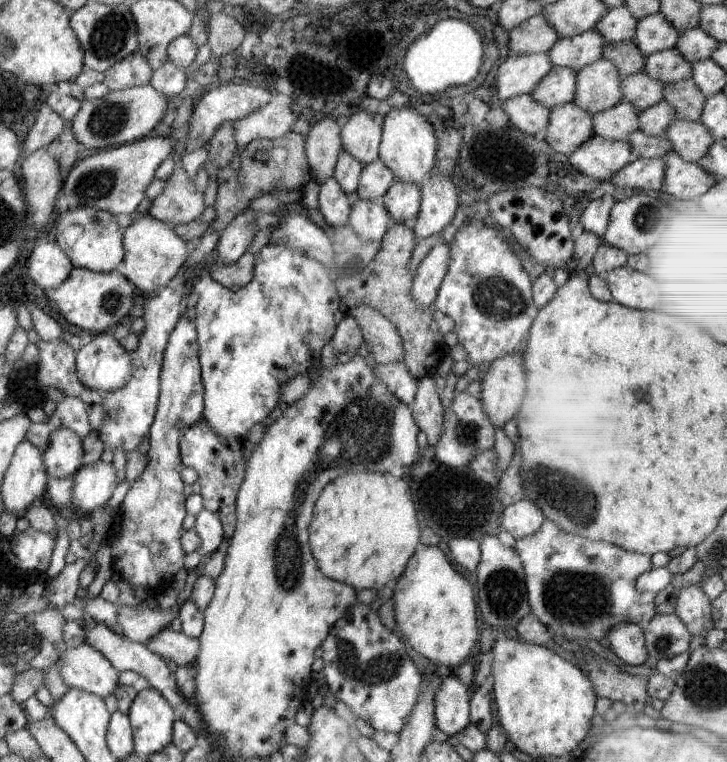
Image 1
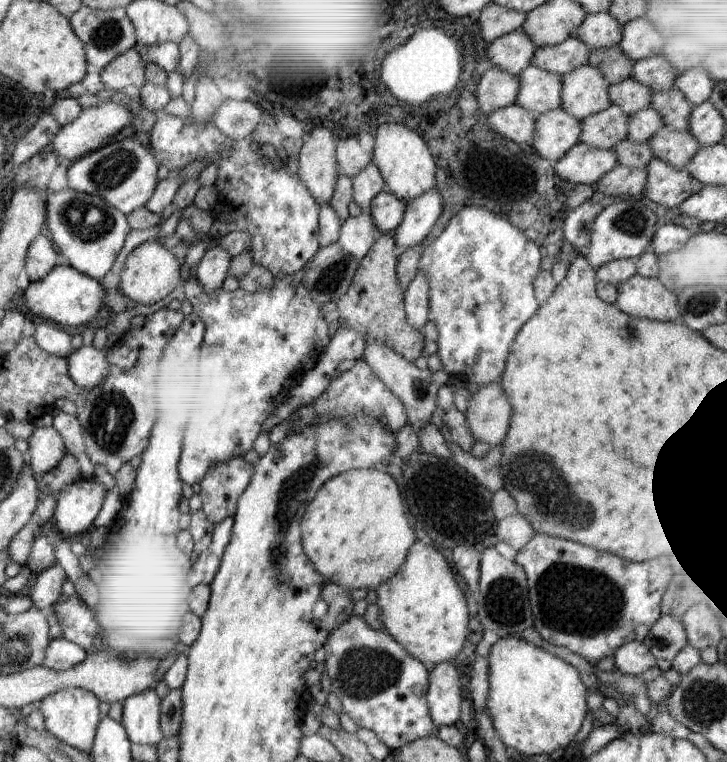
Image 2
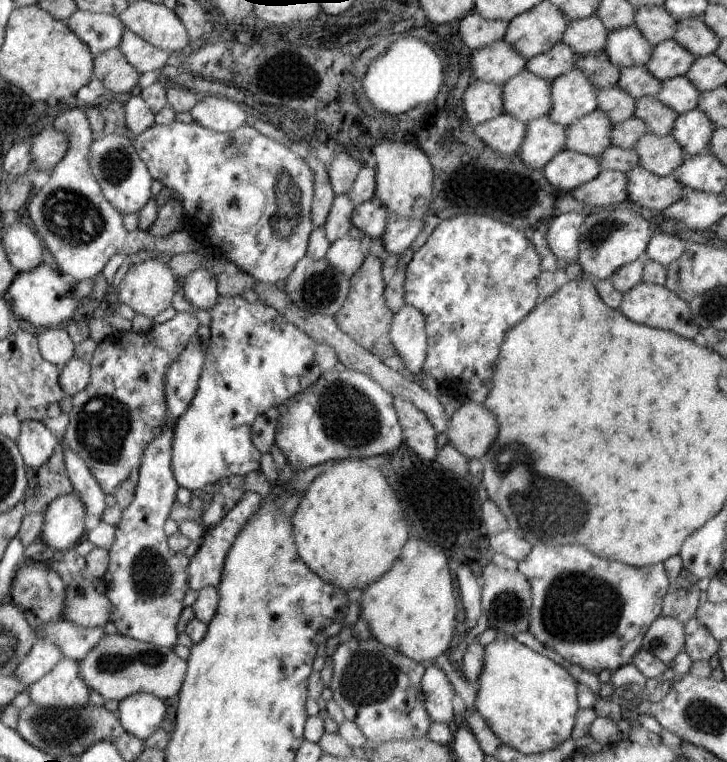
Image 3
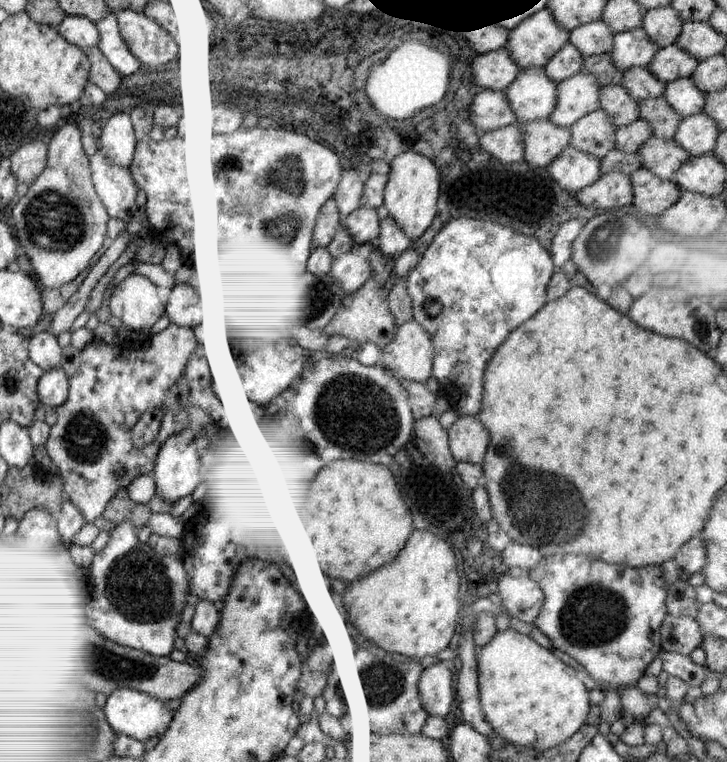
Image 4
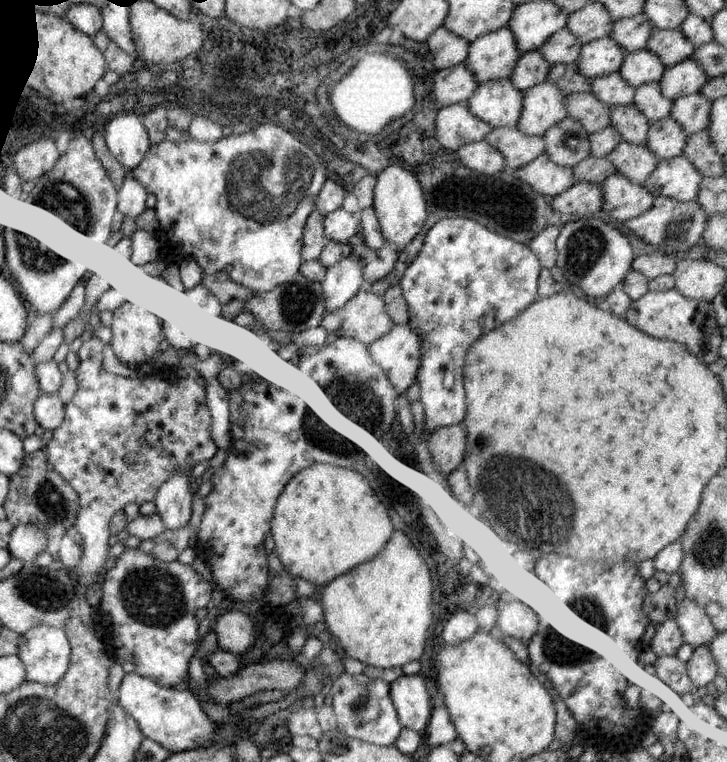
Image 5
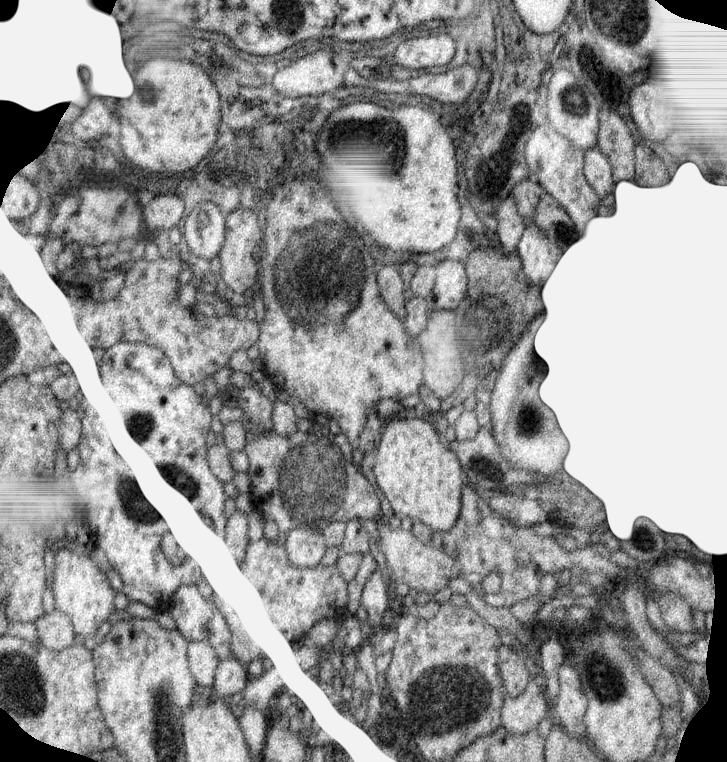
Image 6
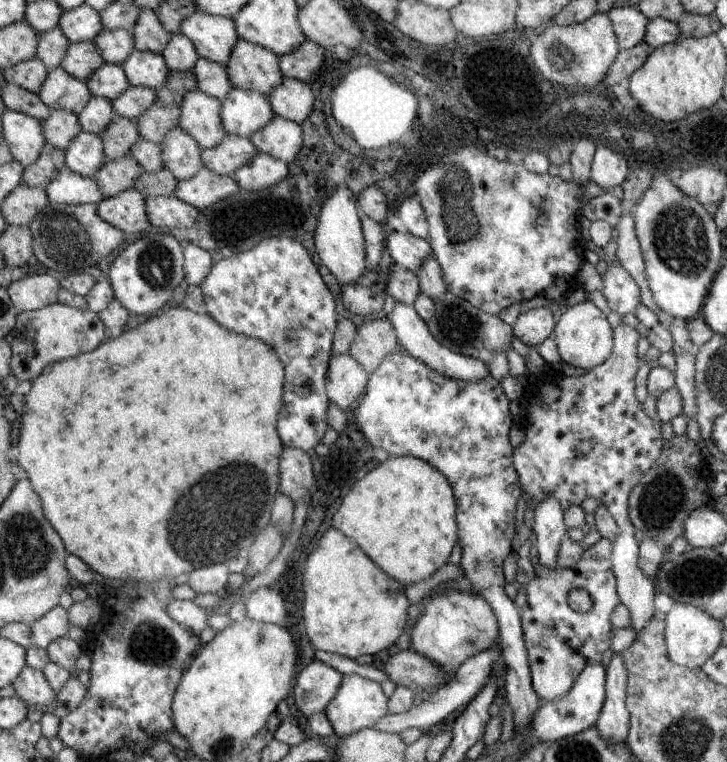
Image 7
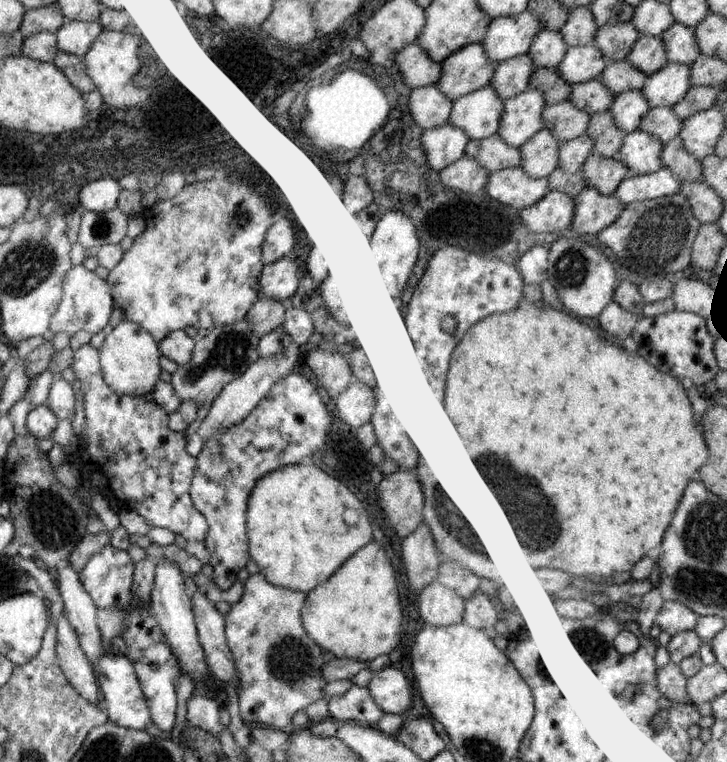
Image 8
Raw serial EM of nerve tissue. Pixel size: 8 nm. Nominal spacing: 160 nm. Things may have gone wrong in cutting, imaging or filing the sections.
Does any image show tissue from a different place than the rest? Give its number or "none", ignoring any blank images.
6

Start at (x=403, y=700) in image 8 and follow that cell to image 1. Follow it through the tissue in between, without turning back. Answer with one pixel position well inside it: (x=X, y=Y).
(x=451, y=702)

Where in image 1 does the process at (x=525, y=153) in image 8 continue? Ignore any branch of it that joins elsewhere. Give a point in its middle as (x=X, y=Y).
(x=617, y=124)

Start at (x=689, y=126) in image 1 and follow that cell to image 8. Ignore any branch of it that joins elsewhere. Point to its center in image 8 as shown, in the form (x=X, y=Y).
(x=600, y=173)

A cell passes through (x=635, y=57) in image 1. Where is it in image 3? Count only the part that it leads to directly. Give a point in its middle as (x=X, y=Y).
(x=604, y=74)

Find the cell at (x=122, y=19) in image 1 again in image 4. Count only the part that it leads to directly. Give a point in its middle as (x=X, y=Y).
(x=82, y=32)

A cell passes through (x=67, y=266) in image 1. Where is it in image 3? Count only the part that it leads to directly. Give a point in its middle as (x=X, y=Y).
(x=25, y=250)

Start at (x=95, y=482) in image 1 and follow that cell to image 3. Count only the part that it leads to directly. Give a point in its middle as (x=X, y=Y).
(x=64, y=528)

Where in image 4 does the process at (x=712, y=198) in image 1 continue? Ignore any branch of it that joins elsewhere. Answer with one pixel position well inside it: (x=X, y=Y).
(x=697, y=217)

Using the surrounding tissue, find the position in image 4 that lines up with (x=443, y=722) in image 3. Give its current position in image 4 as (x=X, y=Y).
(x=450, y=720)

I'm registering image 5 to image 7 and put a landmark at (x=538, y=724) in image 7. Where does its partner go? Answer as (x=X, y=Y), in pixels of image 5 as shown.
(x=186, y=726)

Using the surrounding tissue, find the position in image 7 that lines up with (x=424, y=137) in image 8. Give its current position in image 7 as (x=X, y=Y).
(x=314, y=145)

